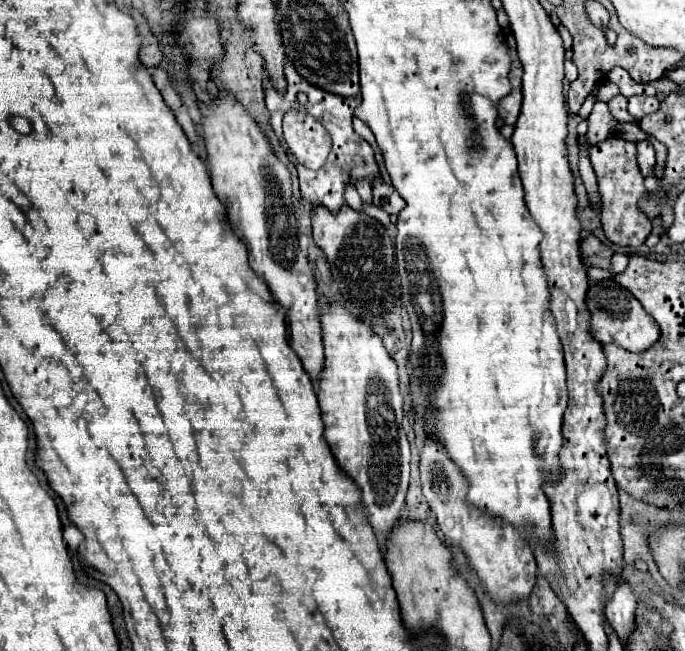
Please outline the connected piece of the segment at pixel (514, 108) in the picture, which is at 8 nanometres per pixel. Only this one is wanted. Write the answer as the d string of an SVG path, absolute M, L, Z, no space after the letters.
M511 67L509 81L511 81L511 93L499 101L499 117L505 121L505 125L515 125L519 109L521 109L521 67Z

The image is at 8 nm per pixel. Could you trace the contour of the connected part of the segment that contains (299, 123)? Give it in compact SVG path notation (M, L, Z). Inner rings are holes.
M289 111L283 117L283 137L291 155L307 169L319 169L331 151L329 133L307 111Z

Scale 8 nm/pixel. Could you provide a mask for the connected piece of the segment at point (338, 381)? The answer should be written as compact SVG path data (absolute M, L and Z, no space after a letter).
M329 303L321 309L323 325L323 345L325 345L325 369L317 385L317 397L321 407L321 417L325 423L325 439L331 453L341 467L361 489L361 505L365 517L373 527L379 545L385 547L391 531L401 519L405 507L405 495L409 487L409 441L403 431L403 397L397 383L397 365L385 351L381 337L371 331L369 325L357 321L349 311L337 303Z

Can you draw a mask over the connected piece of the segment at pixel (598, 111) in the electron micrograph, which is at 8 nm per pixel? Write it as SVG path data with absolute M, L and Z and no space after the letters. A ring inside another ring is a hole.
M603 101L595 103L591 115L587 117L587 123L589 123L589 131L587 131L589 145L605 141L617 127L617 121L611 117L611 113L607 109L607 103L603 103Z

